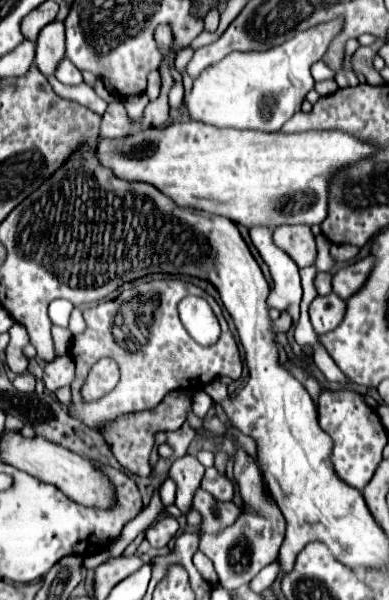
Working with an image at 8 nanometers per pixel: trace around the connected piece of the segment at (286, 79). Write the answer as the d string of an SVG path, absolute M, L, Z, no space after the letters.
M337 18L337 20L331 20L327 24L319 24L315 28L305 30L305 32L299 32L291 40L287 40L287 42L283 42L279 46L273 46L269 50L263 50L263 52L231 52L221 62L205 68L205 72L201 72L201 76L197 76L197 80L193 80L191 90L185 92L183 106L187 108L189 118L197 120L197 122L205 122L209 126L217 126L217 128L261 130L261 132L277 132L277 130L281 130L281 126L295 112L301 110L301 102L305 100L307 92L315 84L313 78L309 76L311 64L321 60L321 56L325 54L325 50L329 48L331 40L335 38L335 34L341 28L343 28L341 18Z

